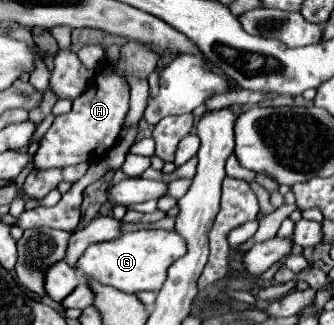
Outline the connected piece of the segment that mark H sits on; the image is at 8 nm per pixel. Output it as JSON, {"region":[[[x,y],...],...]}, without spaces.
{"region":[[[103,69],[99,71],[95,77],[93,77],[93,83],[89,85],[89,89],[85,91],[85,95],[81,95],[79,99],[73,101],[73,109],[65,115],[59,115],[55,117],[53,125],[49,127],[49,131],[45,133],[45,137],[41,139],[41,145],[35,153],[35,169],[49,169],[49,167],[67,167],[67,165],[77,165],[77,163],[83,163],[89,159],[101,159],[107,155],[107,151],[119,141],[119,133],[121,133],[121,127],[125,123],[125,117],[129,113],[129,83],[113,73],[111,69]]]}

